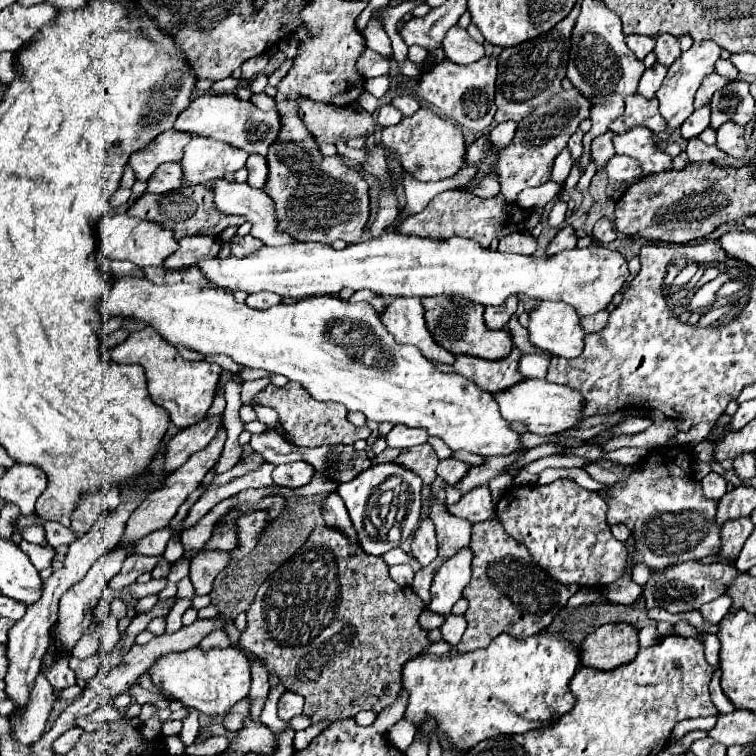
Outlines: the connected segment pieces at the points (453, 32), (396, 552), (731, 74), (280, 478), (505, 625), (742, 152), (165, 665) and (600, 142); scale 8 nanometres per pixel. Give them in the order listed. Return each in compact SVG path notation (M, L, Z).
M452 26L444 38L444 52L454 64L472 64L484 56L484 46L474 42L460 26Z
M392 548L392 550L388 550L382 558L388 562L388 566L396 566L396 564L410 564L410 566L414 568L414 572L422 568L414 558L410 558L408 554L404 554L400 548Z
M718 60L718 62L714 64L714 70L716 70L718 74L730 78L730 80L736 80L736 78L740 76L740 72L736 70L736 66L734 66L730 60Z
M292 462L292 464L280 464L274 468L272 478L278 486L286 488L298 488L312 480L314 468L308 462Z
M496 516L472 526L470 550L474 554L472 578L464 588L464 598L468 600L468 626L456 646L460 652L486 648L502 632L514 638L528 638L546 630L554 616L566 606L568 598L580 590L578 584L552 582L552 578L532 560L526 546L502 530Z
M726 122L724 126L718 128L716 132L718 136L718 148L724 150L726 154L734 156L734 158L744 158L748 152L748 144L744 140L744 128L734 124L734 122Z
M194 646L184 652L164 654L156 658L146 674L168 700L178 700L208 716L224 716L236 702L246 698L252 680L250 660L236 648L202 650L200 646Z
M606 132L598 138L592 140L592 156L596 160L596 166L598 168L604 168L606 162L614 156L614 146L612 146L612 132Z

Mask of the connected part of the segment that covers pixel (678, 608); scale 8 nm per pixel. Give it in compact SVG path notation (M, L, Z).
M676 562L664 570L652 570L648 582L642 586L646 608L664 608L670 614L698 610L702 604L718 598L726 586L738 576L732 564L702 564L702 562Z

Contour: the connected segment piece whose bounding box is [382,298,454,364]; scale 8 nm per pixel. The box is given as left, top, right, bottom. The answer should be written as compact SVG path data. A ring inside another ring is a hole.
M396 298L390 302L382 314L382 324L398 344L414 344L428 360L454 364L454 356L430 338L424 322L424 308L418 298Z

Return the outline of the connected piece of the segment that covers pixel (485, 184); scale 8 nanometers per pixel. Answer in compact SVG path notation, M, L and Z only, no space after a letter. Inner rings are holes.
M490 172L490 174L488 174L488 178L484 178L484 180L482 180L482 184L474 190L474 194L476 194L476 196L482 196L482 198L490 198L490 196L496 196L496 194L498 194L498 190L500 190L498 178Z

